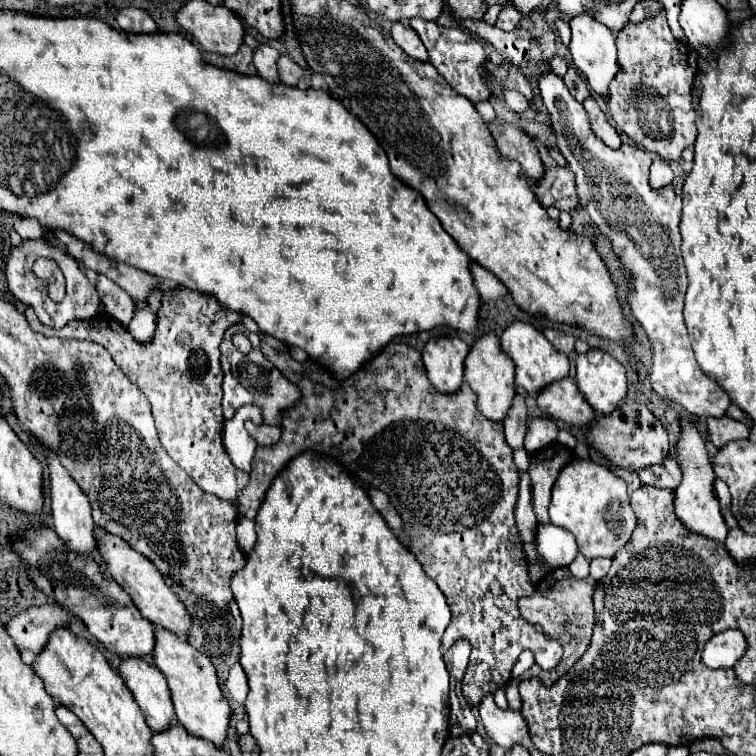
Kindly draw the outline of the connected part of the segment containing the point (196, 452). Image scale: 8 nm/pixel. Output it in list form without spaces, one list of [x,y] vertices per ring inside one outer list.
[[[175,289],[175,293],[165,293],[163,295],[163,305],[157,313],[157,331],[151,343],[143,345],[137,343],[131,333],[127,329],[123,329],[123,325],[119,325],[113,317],[109,317],[107,313],[99,313],[97,317],[93,317],[91,321],[71,321],[71,325],[63,327],[63,329],[49,329],[45,327],[35,313],[25,313],[27,321],[31,325],[31,329],[35,333],[41,333],[45,337],[61,337],[61,339],[85,339],[85,341],[93,341],[101,347],[105,347],[115,365],[127,375],[127,379],[137,385],[149,399],[151,407],[153,407],[153,417],[155,417],[155,425],[157,425],[157,433],[159,433],[159,441],[163,445],[163,449],[167,451],[167,455],[205,491],[211,493],[227,503],[235,503],[237,495],[245,489],[245,485],[249,483],[249,475],[243,473],[241,469],[235,469],[235,465],[231,463],[225,447],[223,447],[223,413],[221,413],[221,381],[223,381],[223,371],[219,365],[219,345],[223,341],[223,333],[235,325],[241,323],[243,313],[239,311],[229,311],[225,307],[221,307],[213,297],[207,297],[199,291],[191,291],[191,289]]]

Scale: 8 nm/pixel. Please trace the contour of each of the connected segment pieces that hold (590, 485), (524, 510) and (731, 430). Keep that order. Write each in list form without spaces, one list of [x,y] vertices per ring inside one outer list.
[[[577,457],[559,471],[559,477],[553,485],[549,517],[553,525],[559,525],[575,535],[579,551],[589,559],[615,557],[615,553],[631,539],[631,533],[637,525],[635,513],[629,505],[627,483],[611,469],[591,459]]]
[[[527,471],[521,473],[521,481],[519,481],[519,499],[517,499],[517,507],[515,507],[515,521],[517,521],[517,529],[519,529],[523,543],[533,541],[535,533],[537,533],[537,521],[535,521],[535,513],[533,513],[533,505],[531,505],[531,477]]]
[[[711,417],[707,419],[707,433],[709,433],[709,441],[719,449],[733,439],[747,439],[749,427],[729,417],[719,417],[719,419]]]

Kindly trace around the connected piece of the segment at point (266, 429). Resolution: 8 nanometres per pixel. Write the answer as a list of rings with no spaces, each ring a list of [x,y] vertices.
[[[259,425],[255,433],[251,433],[251,437],[257,441],[257,445],[273,445],[279,441],[281,437],[281,429],[279,427],[269,427],[269,425]]]

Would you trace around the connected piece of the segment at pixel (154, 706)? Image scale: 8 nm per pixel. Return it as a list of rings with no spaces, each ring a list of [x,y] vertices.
[[[123,657],[117,671],[141,707],[151,731],[167,729],[175,711],[171,709],[171,693],[163,673],[143,657]]]

